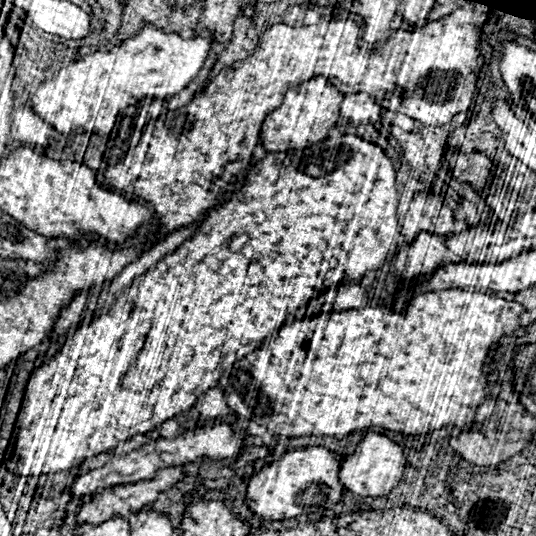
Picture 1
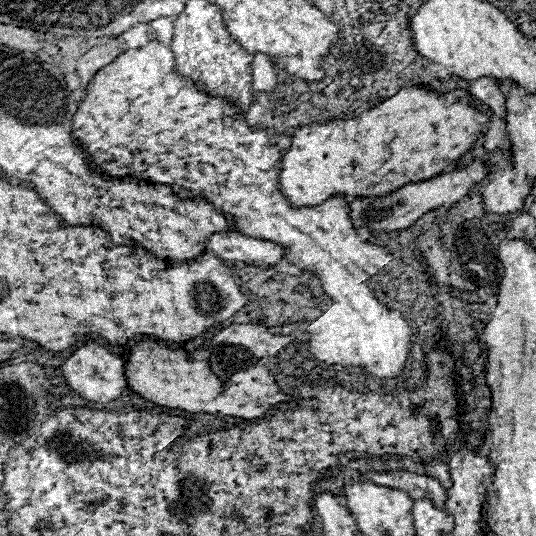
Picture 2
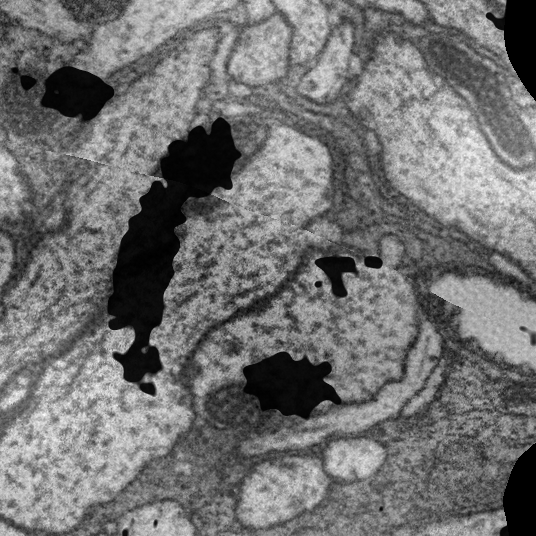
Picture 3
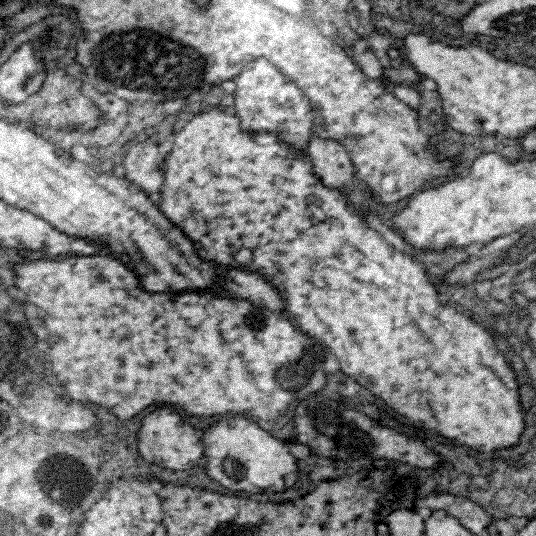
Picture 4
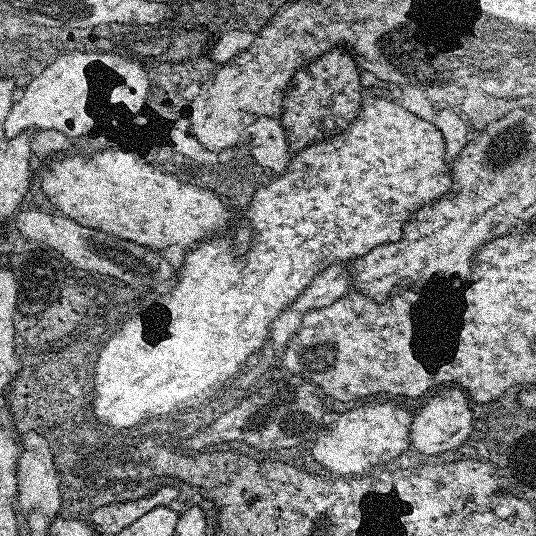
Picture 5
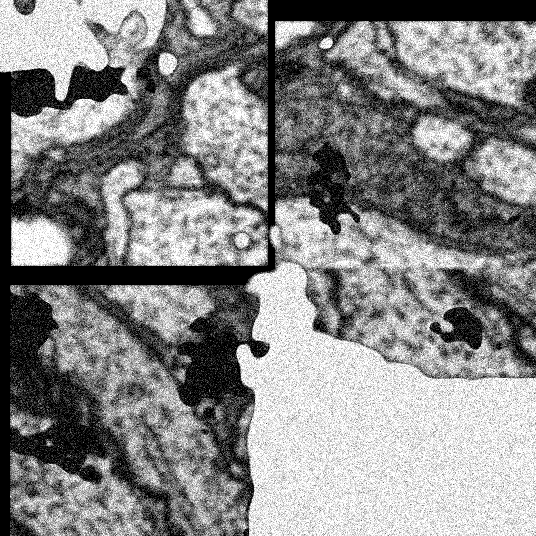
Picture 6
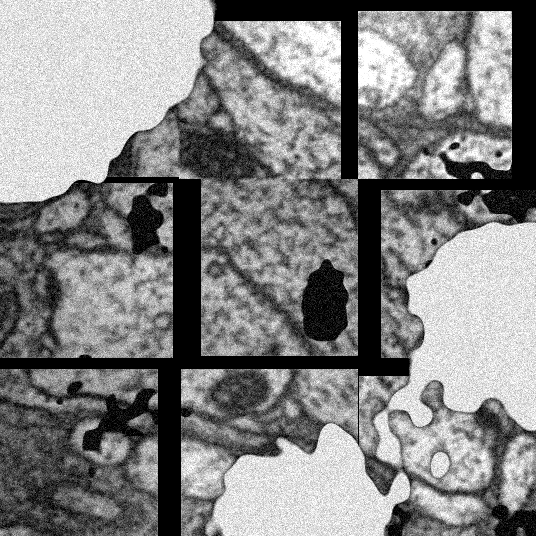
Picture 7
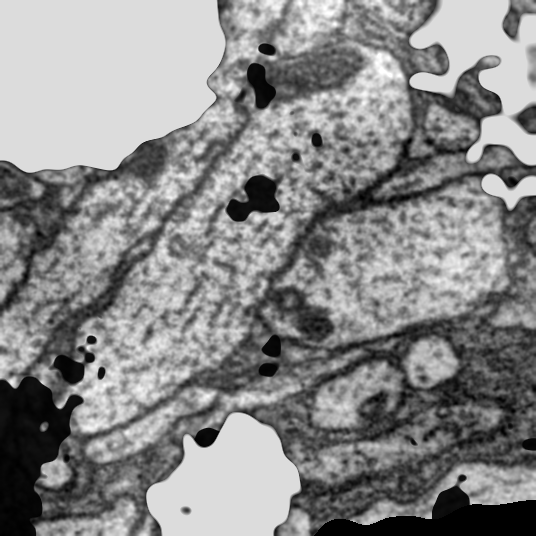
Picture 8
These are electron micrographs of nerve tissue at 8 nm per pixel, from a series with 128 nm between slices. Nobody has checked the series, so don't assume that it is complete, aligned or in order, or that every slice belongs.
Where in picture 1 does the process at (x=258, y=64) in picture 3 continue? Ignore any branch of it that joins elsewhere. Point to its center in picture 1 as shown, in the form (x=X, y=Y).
(x=308, y=112)

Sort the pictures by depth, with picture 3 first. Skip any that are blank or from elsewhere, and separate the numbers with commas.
3, 6, 7, 8, 1, 4, 5, 2

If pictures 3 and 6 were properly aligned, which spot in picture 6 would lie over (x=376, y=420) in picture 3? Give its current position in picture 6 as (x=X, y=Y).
(x=434, y=99)

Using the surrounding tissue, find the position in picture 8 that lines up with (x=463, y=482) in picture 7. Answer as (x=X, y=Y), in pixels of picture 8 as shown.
(x=81, y=428)

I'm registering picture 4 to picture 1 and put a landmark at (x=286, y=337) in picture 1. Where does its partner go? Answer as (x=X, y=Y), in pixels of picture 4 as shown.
(x=275, y=314)

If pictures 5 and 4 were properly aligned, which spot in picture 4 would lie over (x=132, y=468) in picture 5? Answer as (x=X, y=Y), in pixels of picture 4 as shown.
(x=470, y=483)

